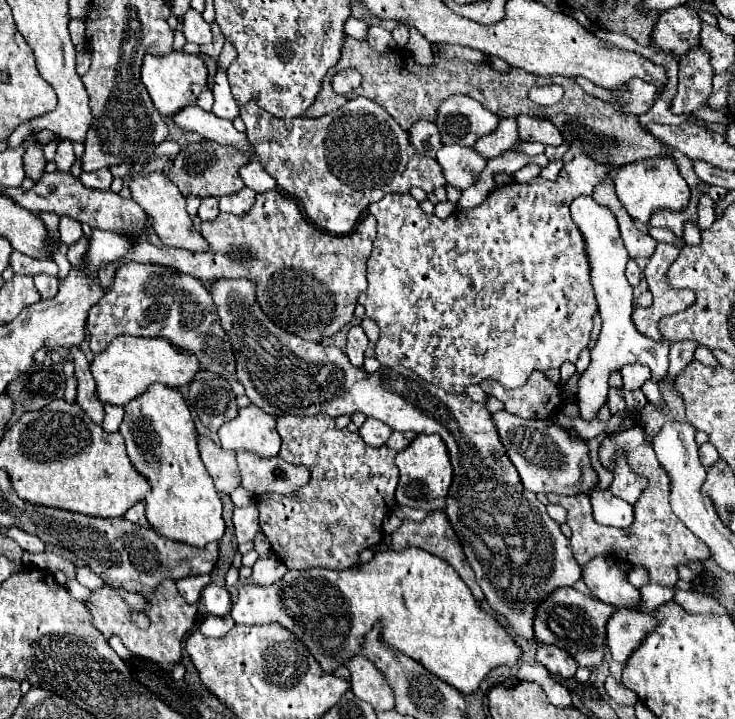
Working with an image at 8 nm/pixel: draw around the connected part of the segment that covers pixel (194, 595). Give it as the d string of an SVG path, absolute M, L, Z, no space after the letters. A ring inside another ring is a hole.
M195 575L195 577L185 577L185 579L179 579L177 581L177 589L181 593L181 597L187 601L187 603L197 603L199 597L201 597L201 591L203 587L209 583L209 575Z

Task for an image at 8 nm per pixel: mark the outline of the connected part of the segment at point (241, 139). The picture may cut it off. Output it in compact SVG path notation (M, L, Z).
M197 105L183 107L179 113L171 115L169 121L185 133L197 133L203 139L211 139L221 145L235 145L241 151L249 151L251 147L245 133L239 133L229 119L221 119L215 113L207 113Z

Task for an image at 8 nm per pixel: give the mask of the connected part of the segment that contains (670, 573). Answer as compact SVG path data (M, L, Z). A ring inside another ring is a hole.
M633 425L621 433L609 435L601 447L599 447L599 457L601 465L607 471L615 471L615 459L619 451L625 455L627 465L633 469L635 475L647 477L647 487L643 489L641 497L635 503L635 521L631 529L613 529L599 525L592 515L592 506L587 494L578 494L575 496L562 496L555 493L547 494L549 503L563 506L567 509L567 525L569 525L572 534L569 543L575 555L575 561L579 563L581 569L587 567L587 563L597 557L615 557L629 561L633 565L643 565L649 569L651 583L663 585L663 587L673 587L677 583L677 565L685 561L705 561L709 557L709 549L701 539L697 539L683 523L673 515L669 507L669 479L665 471L659 467L659 461L655 457L655 451L645 439L645 431L641 431L641 425ZM649 529L649 531L647 531Z

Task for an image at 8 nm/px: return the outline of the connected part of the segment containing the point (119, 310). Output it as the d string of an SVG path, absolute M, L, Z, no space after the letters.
M127 263L123 265L117 275L115 275L115 285L113 289L89 311L89 321L87 321L87 331L89 331L89 343L91 351L99 355L101 351L107 349L109 341L113 341L119 335L137 335L137 337L165 337L173 341L183 351L195 353L201 361L201 369L229 375L235 371L235 357L231 351L231 345L227 341L225 331L219 325L219 315L215 309L215 303L211 295L205 291L199 279L193 279L191 275L183 275L179 271L173 271L169 267L157 267L153 263Z

